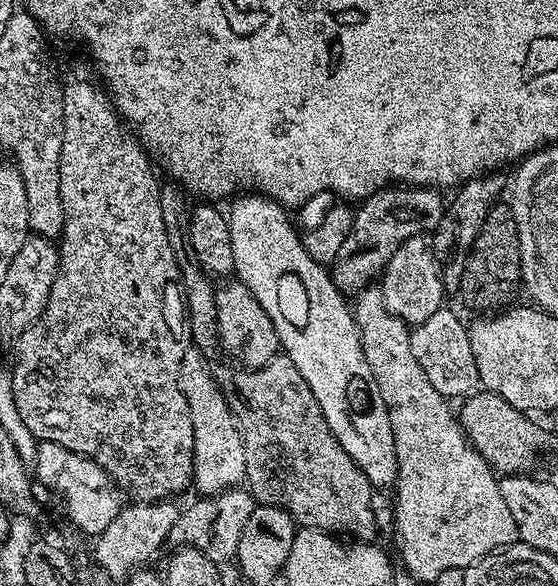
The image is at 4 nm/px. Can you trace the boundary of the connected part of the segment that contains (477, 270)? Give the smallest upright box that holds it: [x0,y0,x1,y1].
[460,203,522,311]

